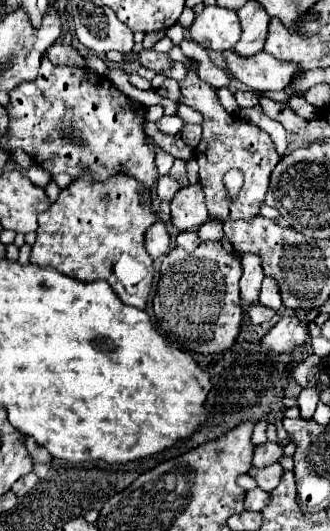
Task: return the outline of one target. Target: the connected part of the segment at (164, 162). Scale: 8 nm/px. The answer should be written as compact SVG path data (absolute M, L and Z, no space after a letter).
M159 151L157 157L155 157L155 163L157 163L159 175L167 175L169 169L171 169L171 165L173 165L173 161L175 161L173 155L169 155L169 153L165 153L165 151Z

